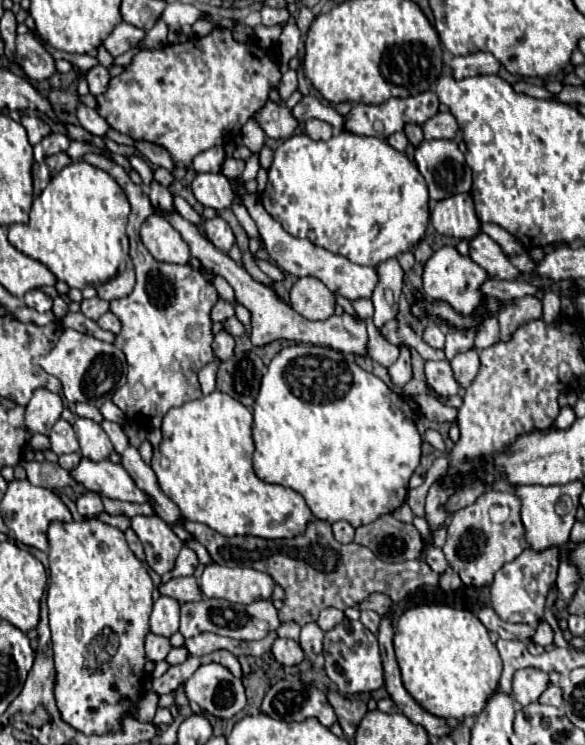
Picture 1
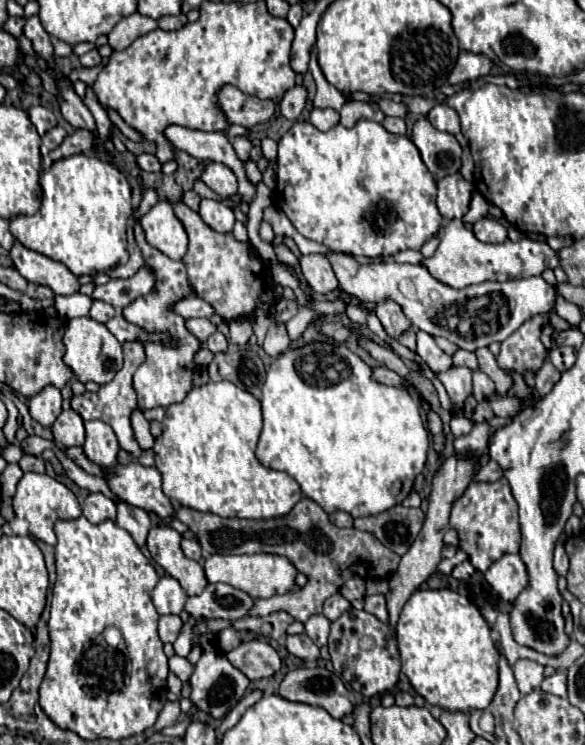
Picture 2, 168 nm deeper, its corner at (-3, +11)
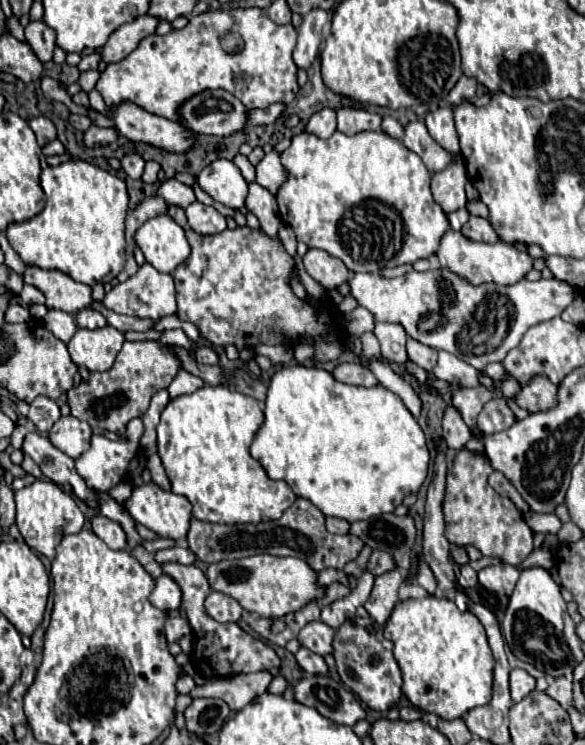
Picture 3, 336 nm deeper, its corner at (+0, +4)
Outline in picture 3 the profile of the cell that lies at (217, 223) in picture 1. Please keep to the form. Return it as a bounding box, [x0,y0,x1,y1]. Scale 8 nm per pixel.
[187,201,227,235]

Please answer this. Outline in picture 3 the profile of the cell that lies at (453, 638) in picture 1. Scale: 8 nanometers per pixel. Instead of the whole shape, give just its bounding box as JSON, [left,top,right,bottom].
[385,597,493,719]

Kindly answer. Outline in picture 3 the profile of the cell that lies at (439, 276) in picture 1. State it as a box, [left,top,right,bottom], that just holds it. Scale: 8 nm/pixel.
[437,231,533,285]

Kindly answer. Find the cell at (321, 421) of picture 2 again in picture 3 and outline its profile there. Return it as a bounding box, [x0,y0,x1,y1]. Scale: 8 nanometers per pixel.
[251,363,431,523]

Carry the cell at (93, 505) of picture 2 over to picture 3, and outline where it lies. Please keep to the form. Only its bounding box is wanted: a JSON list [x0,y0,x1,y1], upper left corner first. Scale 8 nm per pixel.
[91,513,127,549]

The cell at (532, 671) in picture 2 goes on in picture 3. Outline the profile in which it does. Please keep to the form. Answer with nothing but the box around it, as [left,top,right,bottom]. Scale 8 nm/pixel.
[511,669,535,703]

